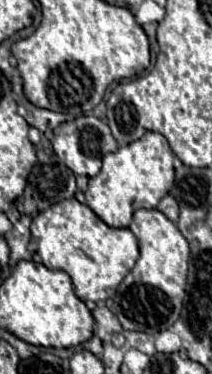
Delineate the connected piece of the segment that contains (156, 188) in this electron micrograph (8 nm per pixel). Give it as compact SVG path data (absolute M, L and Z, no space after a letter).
M144 133L142 139L120 147L116 153L104 157L104 165L96 177L88 181L86 205L108 225L128 227L132 213L138 209L154 209L162 197L168 195L174 183L174 153L160 133Z

